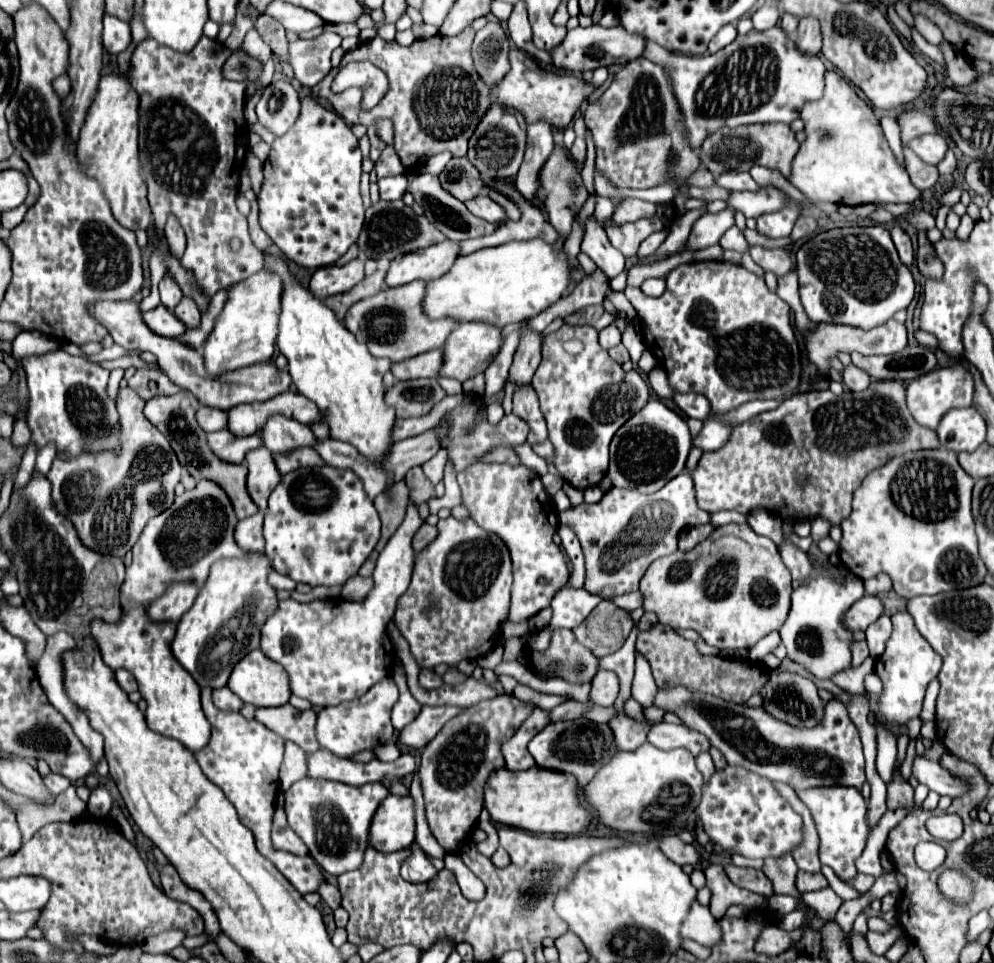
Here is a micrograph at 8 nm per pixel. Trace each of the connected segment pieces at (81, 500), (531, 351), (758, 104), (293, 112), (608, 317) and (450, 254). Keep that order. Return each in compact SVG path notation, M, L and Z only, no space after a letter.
M122 388L116 400L120 414L120 454L80 454L80 458L56 456L48 472L52 500L62 516L68 516L80 540L100 552L124 558L136 544L146 522L162 514L174 502L174 488L180 482L182 466L168 440L144 416L144 400L132 390Z
M524 334L520 338L520 350L516 350L516 358L510 368L510 378L516 386L528 384L540 364L540 346L542 346L542 334Z
M780 28L736 36L736 40L724 46L716 54L686 56L672 54L656 42L644 46L644 58L666 66L676 100L684 112L688 140L694 150L700 142L722 128L724 124L736 128L740 124L756 122L792 122L798 118L806 100L818 100L824 92L824 62L820 56L806 56L796 50L796 42Z
M288 80L272 82L262 94L256 114L264 128L268 128L274 136L282 136L300 114L300 96Z
M588 306L584 310L578 310L576 314L570 314L568 318L564 318L564 322L572 324L572 326L588 324L588 326L594 326L596 330L602 330L614 322L614 316L610 312L606 312L602 306L592 306L592 308Z
M444 240L424 250L404 254L398 260L390 262L384 282L388 288L396 288L410 284L412 280L422 280L422 282L436 280L450 270L456 256L458 256L458 244L452 240Z

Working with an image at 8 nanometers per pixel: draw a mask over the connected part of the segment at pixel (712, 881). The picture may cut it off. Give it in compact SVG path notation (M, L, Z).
M712 864L704 870L704 874L706 874L706 886L712 890L710 912L717 920L725 916L726 910L734 902L748 900L748 910L756 910L760 904L764 904L764 898L760 898L756 892L748 890L748 894L746 894L746 890L734 886L722 866Z

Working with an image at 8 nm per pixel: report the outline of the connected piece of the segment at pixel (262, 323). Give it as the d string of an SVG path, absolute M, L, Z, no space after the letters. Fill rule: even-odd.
M260 270L232 288L228 302L216 318L216 326L204 346L206 370L210 376L220 376L222 372L254 362L268 362L272 358L280 316L280 294L282 282L276 274L268 274L268 270Z

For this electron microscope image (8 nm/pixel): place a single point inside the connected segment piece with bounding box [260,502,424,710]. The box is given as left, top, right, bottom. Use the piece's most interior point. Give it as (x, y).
(333, 650)

